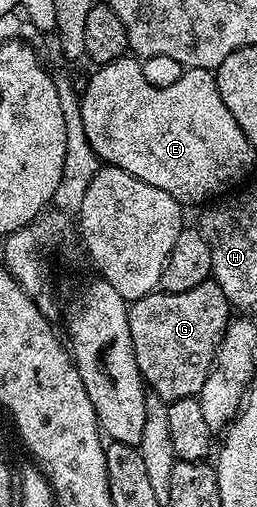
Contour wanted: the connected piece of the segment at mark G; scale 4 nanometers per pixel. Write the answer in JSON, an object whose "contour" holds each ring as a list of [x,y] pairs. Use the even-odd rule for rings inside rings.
{"contour":[[[208,278],[184,292],[156,290],[145,298],[130,301],[127,317],[129,334],[133,338],[133,354],[146,387],[164,402],[198,397],[201,386],[205,386],[205,378],[215,365],[215,355],[225,330],[233,319],[233,306],[225,298],[221,286]]]}

